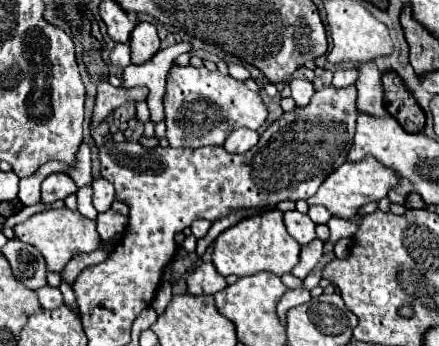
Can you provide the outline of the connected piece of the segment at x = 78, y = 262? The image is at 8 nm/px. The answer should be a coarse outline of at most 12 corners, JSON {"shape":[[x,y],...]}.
{"shape":[[102,244],[96,252],[76,254],[64,268],[62,278],[74,284],[78,272],[92,262],[106,260]]}

